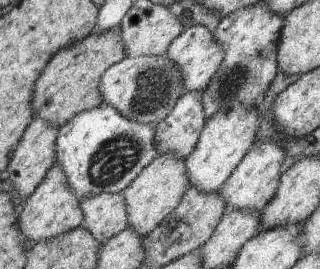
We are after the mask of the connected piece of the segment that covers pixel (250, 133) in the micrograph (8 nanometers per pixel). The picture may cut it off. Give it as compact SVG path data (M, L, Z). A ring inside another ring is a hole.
M239 104L209 118L208 124L200 133L200 143L184 161L188 169L189 186L204 192L217 192L223 187L227 178L256 140L260 123L259 115L256 112L257 107L258 105L253 105L248 108Z

